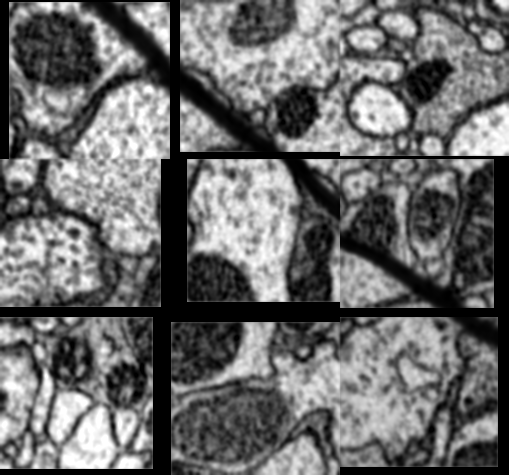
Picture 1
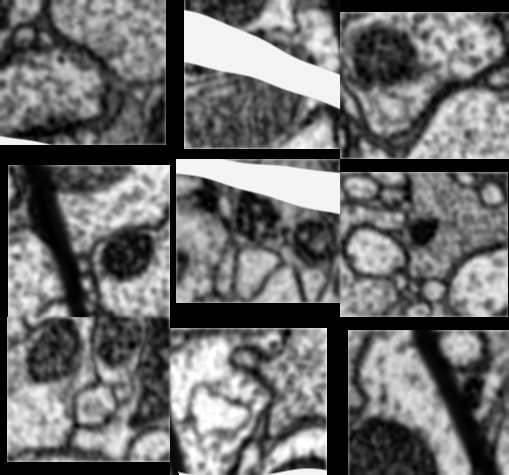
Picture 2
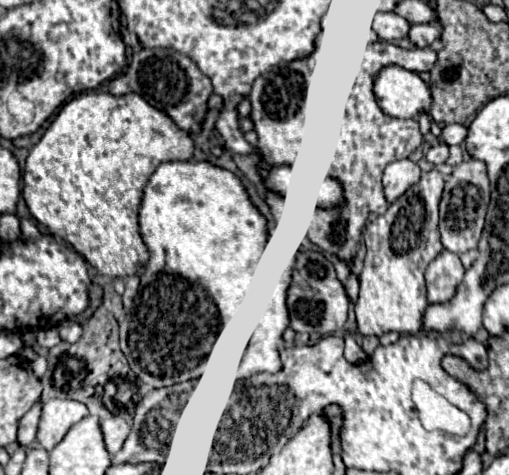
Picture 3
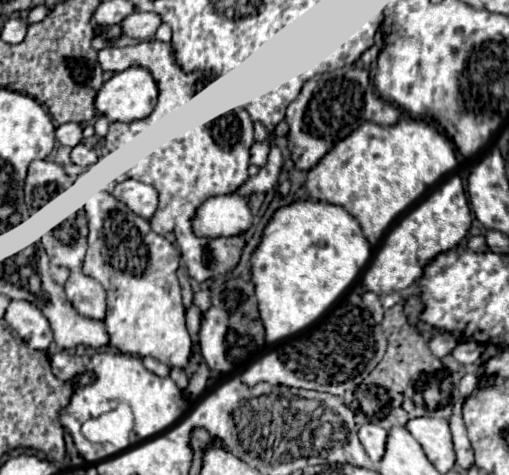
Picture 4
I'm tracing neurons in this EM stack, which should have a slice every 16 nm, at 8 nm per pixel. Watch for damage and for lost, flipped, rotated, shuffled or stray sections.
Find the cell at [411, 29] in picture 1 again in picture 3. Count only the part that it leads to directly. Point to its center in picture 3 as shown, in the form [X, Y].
[418, 12]

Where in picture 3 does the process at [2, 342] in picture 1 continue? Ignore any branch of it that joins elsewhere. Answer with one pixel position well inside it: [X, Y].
[2, 345]

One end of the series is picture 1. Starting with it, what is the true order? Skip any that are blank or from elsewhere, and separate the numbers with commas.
1, 4, 2, 3

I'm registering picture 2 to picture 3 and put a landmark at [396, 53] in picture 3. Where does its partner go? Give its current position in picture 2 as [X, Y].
[365, 212]

